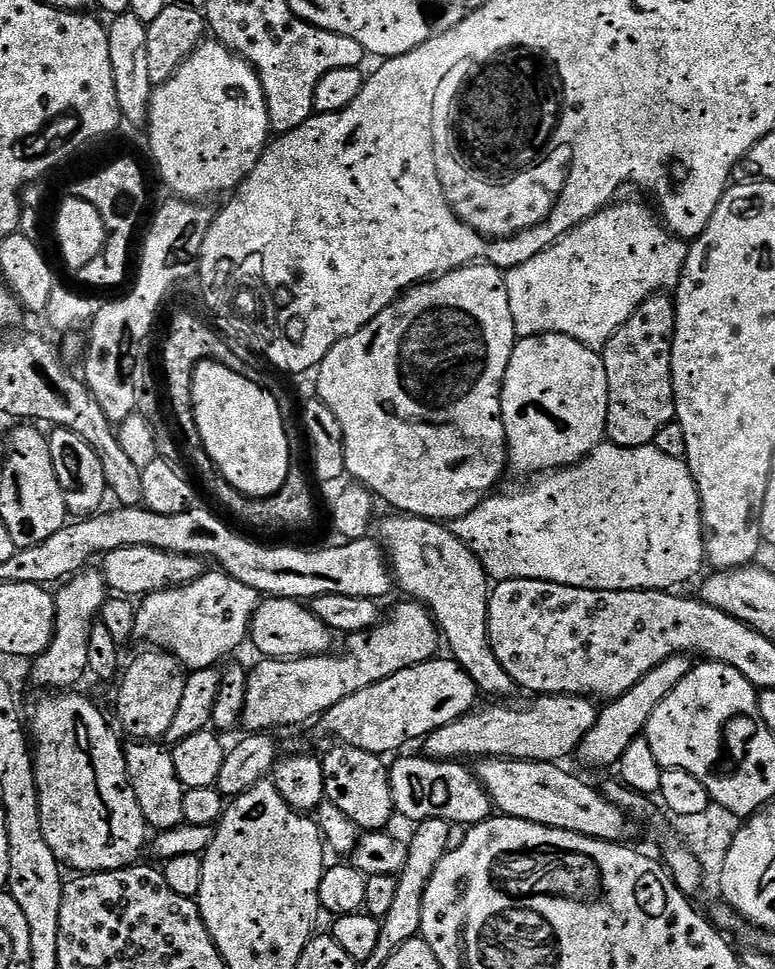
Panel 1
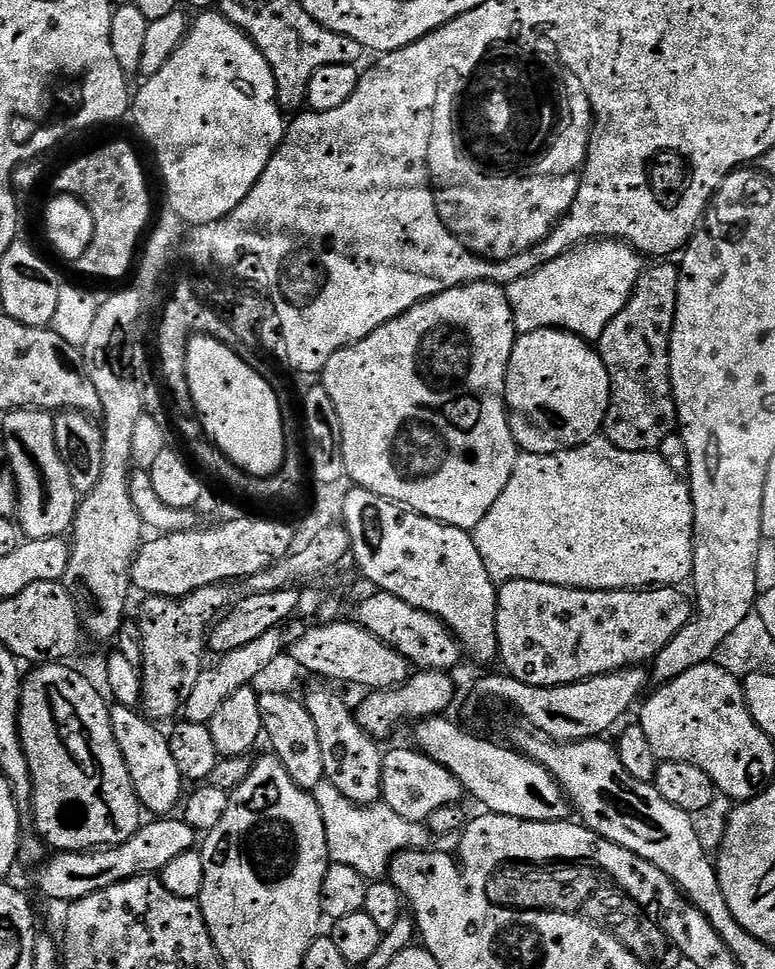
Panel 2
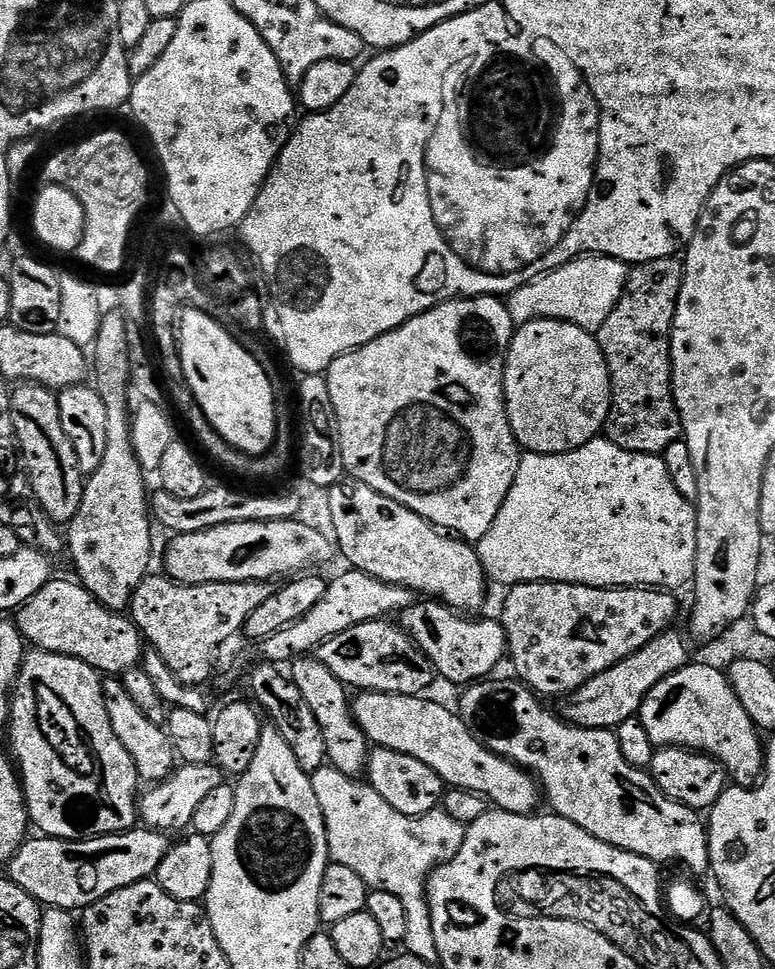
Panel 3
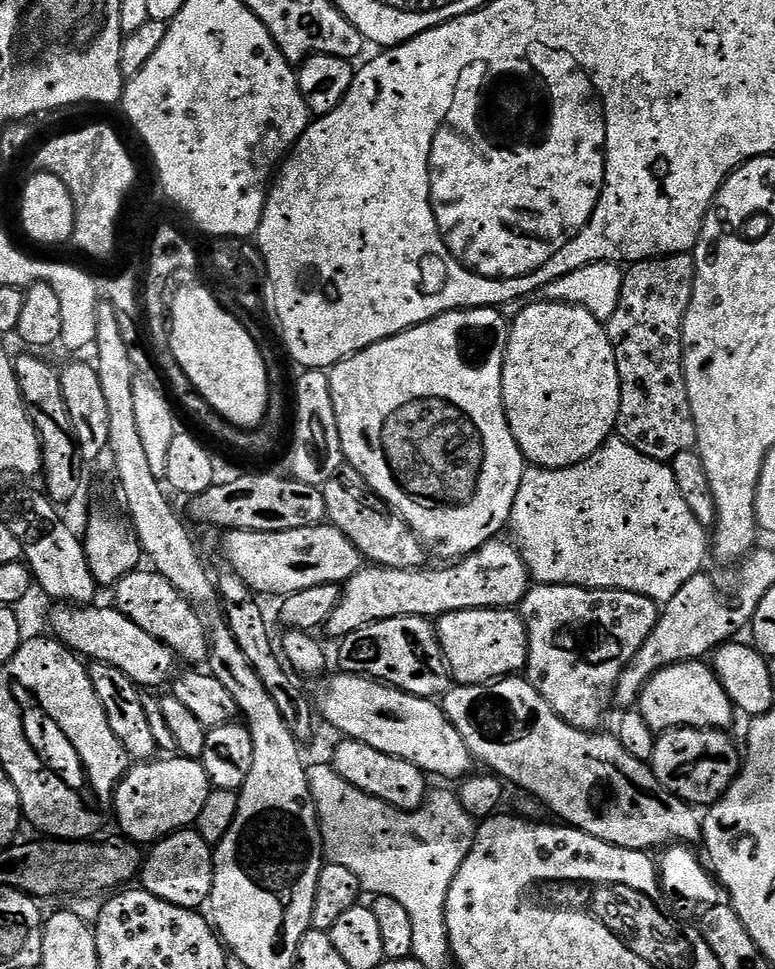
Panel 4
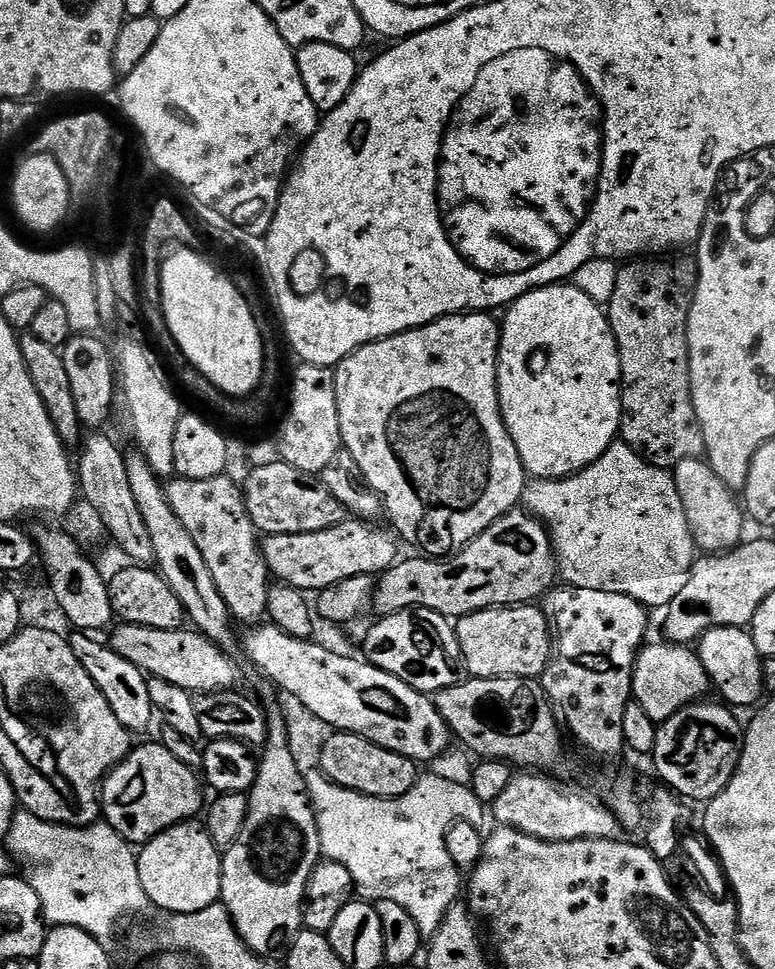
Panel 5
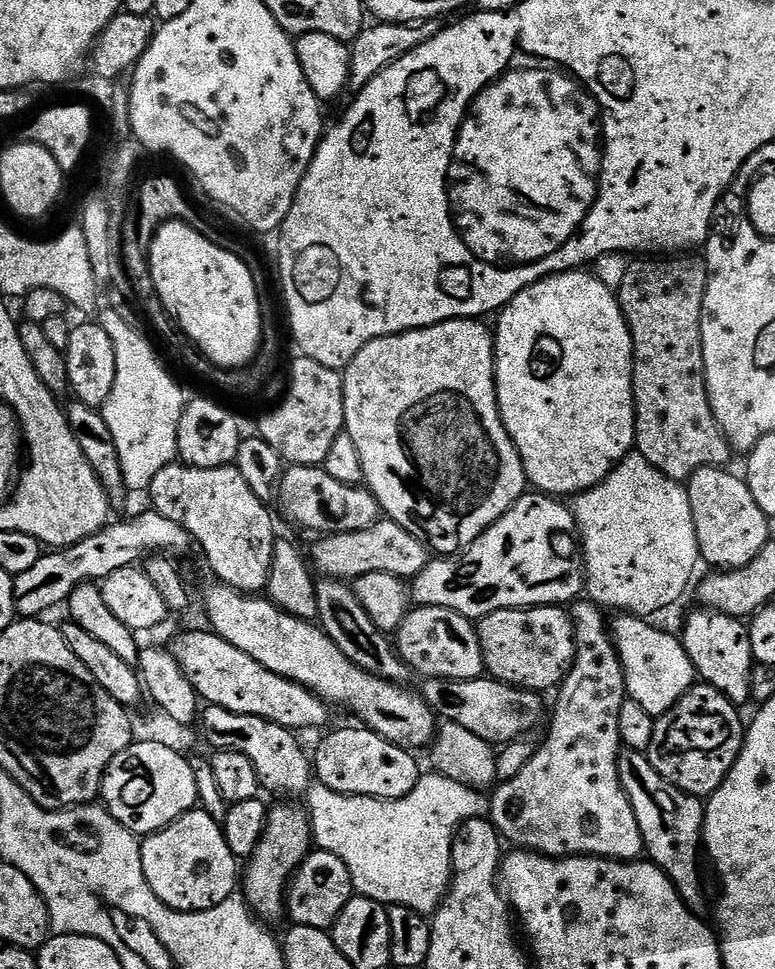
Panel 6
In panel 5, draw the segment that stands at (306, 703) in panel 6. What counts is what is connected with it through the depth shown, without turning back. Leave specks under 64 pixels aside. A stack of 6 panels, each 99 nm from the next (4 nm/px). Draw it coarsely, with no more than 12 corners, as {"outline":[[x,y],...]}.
{"outline":[[121,623],[110,647],[193,694],[240,672],[201,632]]}

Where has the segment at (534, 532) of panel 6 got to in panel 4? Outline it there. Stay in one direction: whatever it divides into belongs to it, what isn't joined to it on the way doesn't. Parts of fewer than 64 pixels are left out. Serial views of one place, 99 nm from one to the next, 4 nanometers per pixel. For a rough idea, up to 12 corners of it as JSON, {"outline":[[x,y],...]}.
{"outline":[[488,541],[449,568],[364,566],[326,632],[519,605],[530,573]]}

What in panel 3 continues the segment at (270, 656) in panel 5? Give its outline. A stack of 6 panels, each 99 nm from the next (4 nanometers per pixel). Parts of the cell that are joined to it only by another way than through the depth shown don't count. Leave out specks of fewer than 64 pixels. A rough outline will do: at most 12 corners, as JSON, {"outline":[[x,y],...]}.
{"outline":[[361,691],[375,747],[426,762],[502,812],[542,804],[533,773],[494,754],[455,711]]}

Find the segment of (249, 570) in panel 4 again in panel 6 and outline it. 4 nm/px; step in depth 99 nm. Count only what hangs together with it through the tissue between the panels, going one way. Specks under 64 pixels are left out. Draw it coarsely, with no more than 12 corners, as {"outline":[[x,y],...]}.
{"outline":[[381,518],[325,535],[310,564],[321,577],[416,576],[425,541]]}

